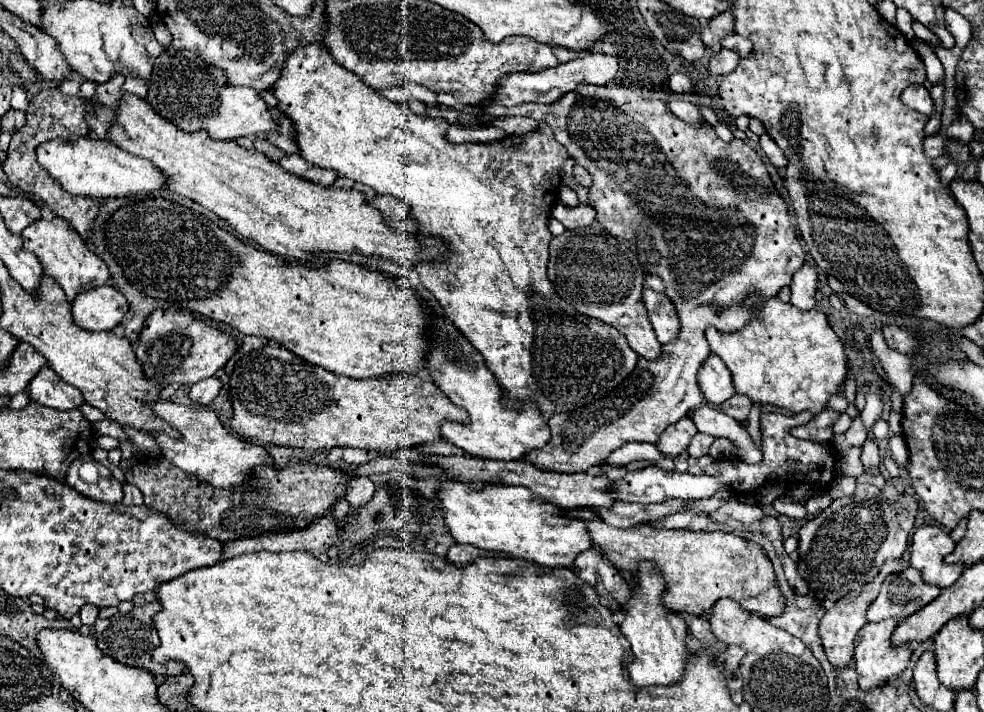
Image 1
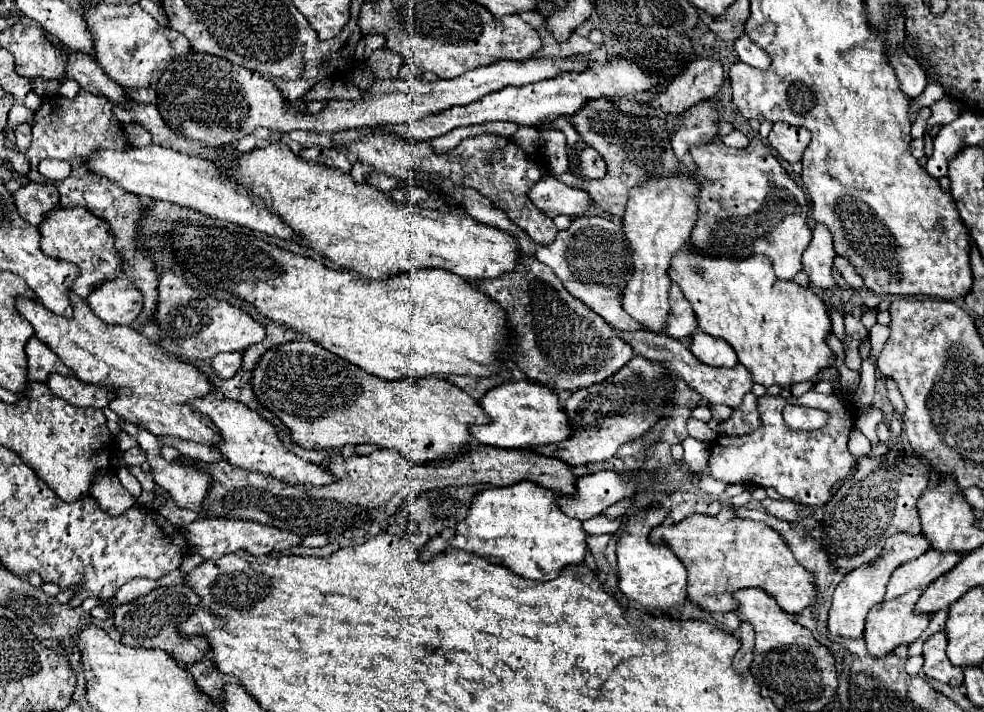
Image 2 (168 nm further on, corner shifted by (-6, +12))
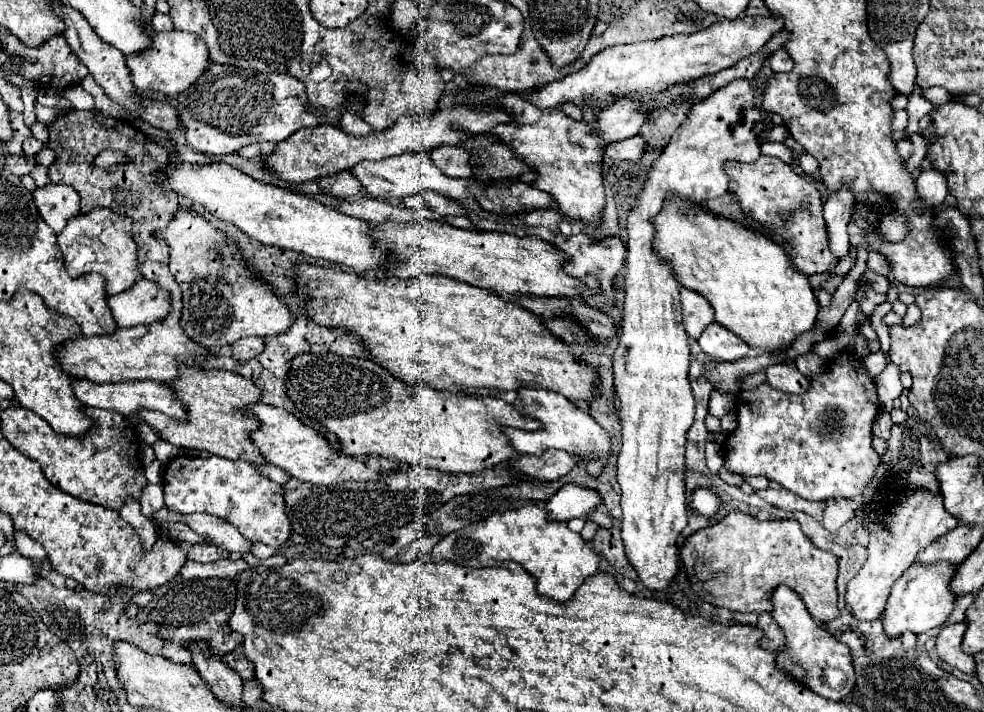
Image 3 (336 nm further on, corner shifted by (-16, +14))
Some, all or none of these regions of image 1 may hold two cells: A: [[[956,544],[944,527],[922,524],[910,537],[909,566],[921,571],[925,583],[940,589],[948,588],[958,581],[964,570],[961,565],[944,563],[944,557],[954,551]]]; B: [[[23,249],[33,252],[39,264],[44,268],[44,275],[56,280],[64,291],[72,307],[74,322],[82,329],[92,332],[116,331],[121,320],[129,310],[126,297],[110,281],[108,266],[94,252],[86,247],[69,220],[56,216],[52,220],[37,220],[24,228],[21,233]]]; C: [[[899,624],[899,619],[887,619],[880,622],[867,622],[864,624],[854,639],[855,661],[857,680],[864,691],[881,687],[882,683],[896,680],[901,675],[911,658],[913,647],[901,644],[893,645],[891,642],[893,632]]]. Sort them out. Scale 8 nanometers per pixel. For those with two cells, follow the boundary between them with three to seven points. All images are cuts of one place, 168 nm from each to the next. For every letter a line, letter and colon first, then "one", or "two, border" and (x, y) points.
A: one
B: two, border (108, 283), (85, 289), (72, 303)
C: one

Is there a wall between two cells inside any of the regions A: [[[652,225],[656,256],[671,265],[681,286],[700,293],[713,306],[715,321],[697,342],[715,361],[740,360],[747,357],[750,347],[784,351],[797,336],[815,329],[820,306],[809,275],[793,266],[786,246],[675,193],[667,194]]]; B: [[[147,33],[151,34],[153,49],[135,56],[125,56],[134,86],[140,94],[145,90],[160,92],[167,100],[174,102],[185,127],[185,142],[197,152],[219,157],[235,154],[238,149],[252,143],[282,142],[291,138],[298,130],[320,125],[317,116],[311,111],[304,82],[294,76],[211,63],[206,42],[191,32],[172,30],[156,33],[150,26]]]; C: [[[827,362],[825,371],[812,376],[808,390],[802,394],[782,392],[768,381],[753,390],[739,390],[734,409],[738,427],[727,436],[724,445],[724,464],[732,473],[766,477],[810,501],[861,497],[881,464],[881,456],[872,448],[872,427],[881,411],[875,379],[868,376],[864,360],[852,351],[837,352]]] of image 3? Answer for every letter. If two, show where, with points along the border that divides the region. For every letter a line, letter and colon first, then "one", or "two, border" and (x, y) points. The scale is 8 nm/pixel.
A: two, border (714, 321), (736, 333), (745, 343), (751, 346)
B: two, border (210, 62), (198, 80), (173, 101)
C: one

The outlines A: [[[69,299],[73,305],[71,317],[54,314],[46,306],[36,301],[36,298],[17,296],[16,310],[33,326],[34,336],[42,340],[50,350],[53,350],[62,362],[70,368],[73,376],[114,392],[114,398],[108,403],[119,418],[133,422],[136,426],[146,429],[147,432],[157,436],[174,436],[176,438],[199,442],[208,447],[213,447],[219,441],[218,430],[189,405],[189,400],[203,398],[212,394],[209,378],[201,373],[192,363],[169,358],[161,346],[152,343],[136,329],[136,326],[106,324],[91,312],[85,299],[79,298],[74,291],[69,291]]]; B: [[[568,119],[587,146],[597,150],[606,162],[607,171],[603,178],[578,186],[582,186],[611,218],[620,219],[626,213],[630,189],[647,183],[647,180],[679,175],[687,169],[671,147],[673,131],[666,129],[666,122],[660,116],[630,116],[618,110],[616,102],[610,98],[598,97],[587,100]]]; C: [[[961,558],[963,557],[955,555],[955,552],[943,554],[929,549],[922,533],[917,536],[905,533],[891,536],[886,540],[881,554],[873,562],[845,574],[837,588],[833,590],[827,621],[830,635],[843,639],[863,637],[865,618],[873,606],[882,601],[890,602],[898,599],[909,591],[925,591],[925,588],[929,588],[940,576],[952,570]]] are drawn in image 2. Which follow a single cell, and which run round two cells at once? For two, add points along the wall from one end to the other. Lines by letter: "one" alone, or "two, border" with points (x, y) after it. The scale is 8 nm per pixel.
A: one
B: one
C: two, border (928, 549), (914, 559), (902, 563), (889, 576), (885, 585), (883, 600)

